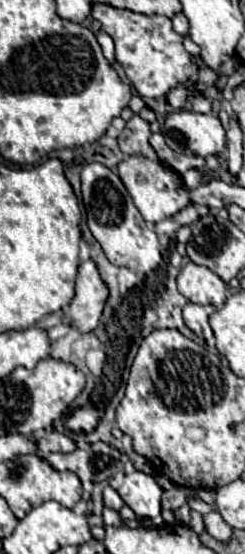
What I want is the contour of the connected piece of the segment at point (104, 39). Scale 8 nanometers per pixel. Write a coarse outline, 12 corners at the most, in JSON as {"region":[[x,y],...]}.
{"region":[[90,20],[104,56],[114,64],[114,42],[98,20]]}

